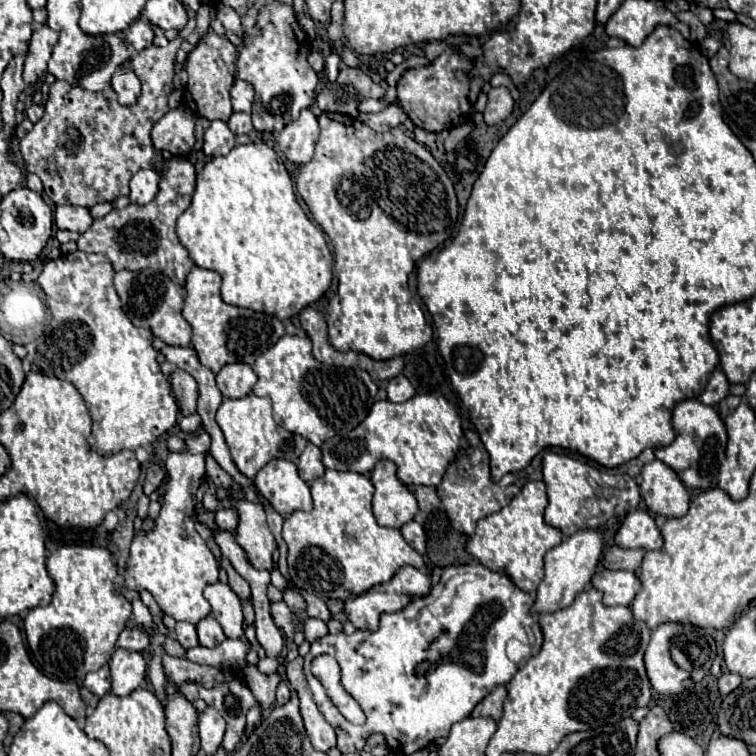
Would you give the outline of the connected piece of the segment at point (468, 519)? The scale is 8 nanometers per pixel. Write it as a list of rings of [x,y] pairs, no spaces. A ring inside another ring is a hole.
[[[468,445],[464,449],[468,449],[466,457],[458,457],[454,463],[448,465],[442,481],[436,485],[436,491],[448,513],[452,527],[464,535],[472,535],[478,519],[500,511],[504,505],[508,505],[512,501],[512,497],[516,497],[520,493],[520,489],[516,485],[500,487],[490,479],[488,455],[482,451],[484,449],[482,445],[478,445],[478,447]]]

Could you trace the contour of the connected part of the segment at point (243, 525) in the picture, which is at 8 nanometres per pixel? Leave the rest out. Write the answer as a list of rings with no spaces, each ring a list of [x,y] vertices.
[[[232,501],[240,515],[236,529],[236,541],[244,549],[248,563],[254,569],[272,569],[272,553],[276,551],[276,541],[268,529],[262,505],[250,501]]]

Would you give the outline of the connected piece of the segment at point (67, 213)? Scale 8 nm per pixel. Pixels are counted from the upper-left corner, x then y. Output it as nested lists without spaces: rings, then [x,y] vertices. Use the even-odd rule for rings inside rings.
[[[58,205],[54,211],[54,221],[58,229],[68,229],[76,233],[84,233],[92,225],[90,211],[86,207],[74,205]]]

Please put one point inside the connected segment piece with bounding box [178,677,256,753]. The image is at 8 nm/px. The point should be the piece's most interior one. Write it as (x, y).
(232, 699)

